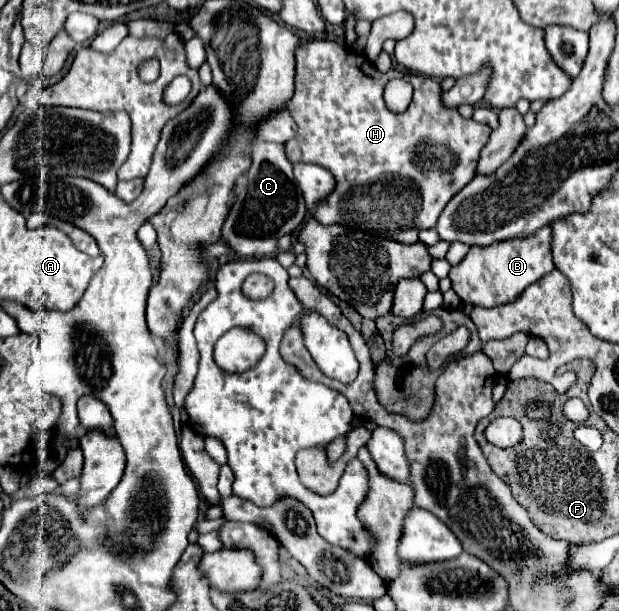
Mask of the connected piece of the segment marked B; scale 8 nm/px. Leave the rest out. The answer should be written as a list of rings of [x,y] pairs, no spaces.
[[[542,226],[528,238],[494,242],[492,246],[472,246],[468,256],[458,266],[452,266],[448,274],[452,280],[452,290],[462,298],[462,302],[472,306],[494,308],[512,302],[524,292],[524,288],[556,268],[550,254],[550,240],[550,226]]]

